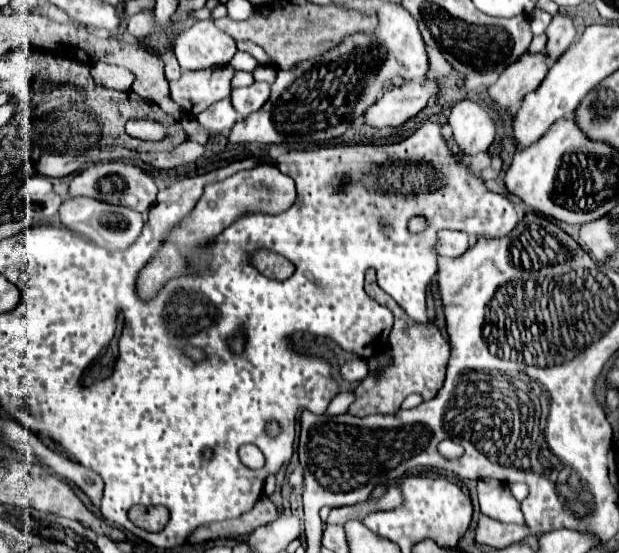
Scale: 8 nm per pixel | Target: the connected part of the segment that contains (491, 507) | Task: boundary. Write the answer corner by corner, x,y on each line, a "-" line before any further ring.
478,481
480,511
502,523
524,523
520,503
512,497
506,483
500,481

